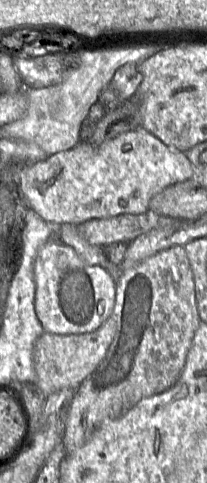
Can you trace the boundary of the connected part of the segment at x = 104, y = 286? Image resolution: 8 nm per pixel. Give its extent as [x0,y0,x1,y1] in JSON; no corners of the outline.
[34,237,116,335]

